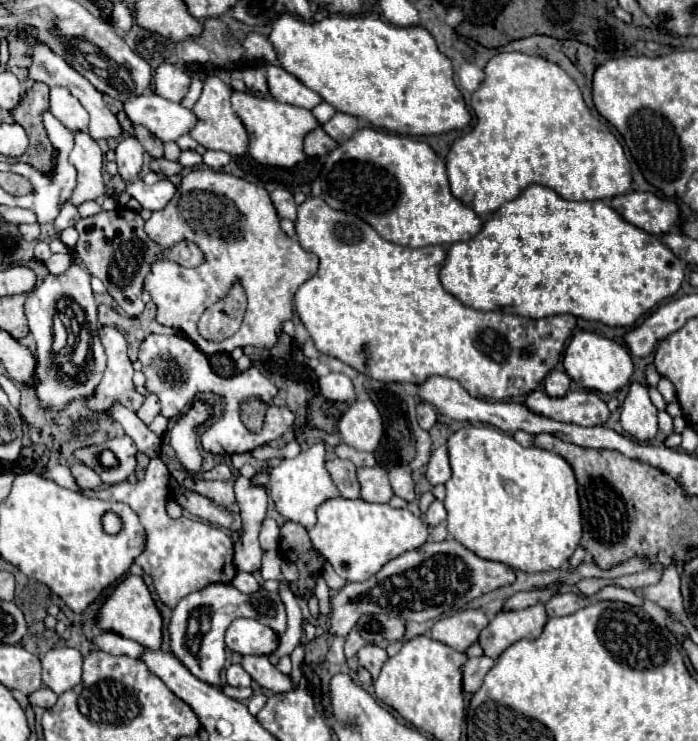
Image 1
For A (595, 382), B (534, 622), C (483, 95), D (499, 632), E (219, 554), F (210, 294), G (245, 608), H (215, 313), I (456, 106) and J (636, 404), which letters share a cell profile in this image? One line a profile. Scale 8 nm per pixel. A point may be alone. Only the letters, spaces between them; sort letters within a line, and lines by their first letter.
A
B D
C
E
F
G
H
I
J

